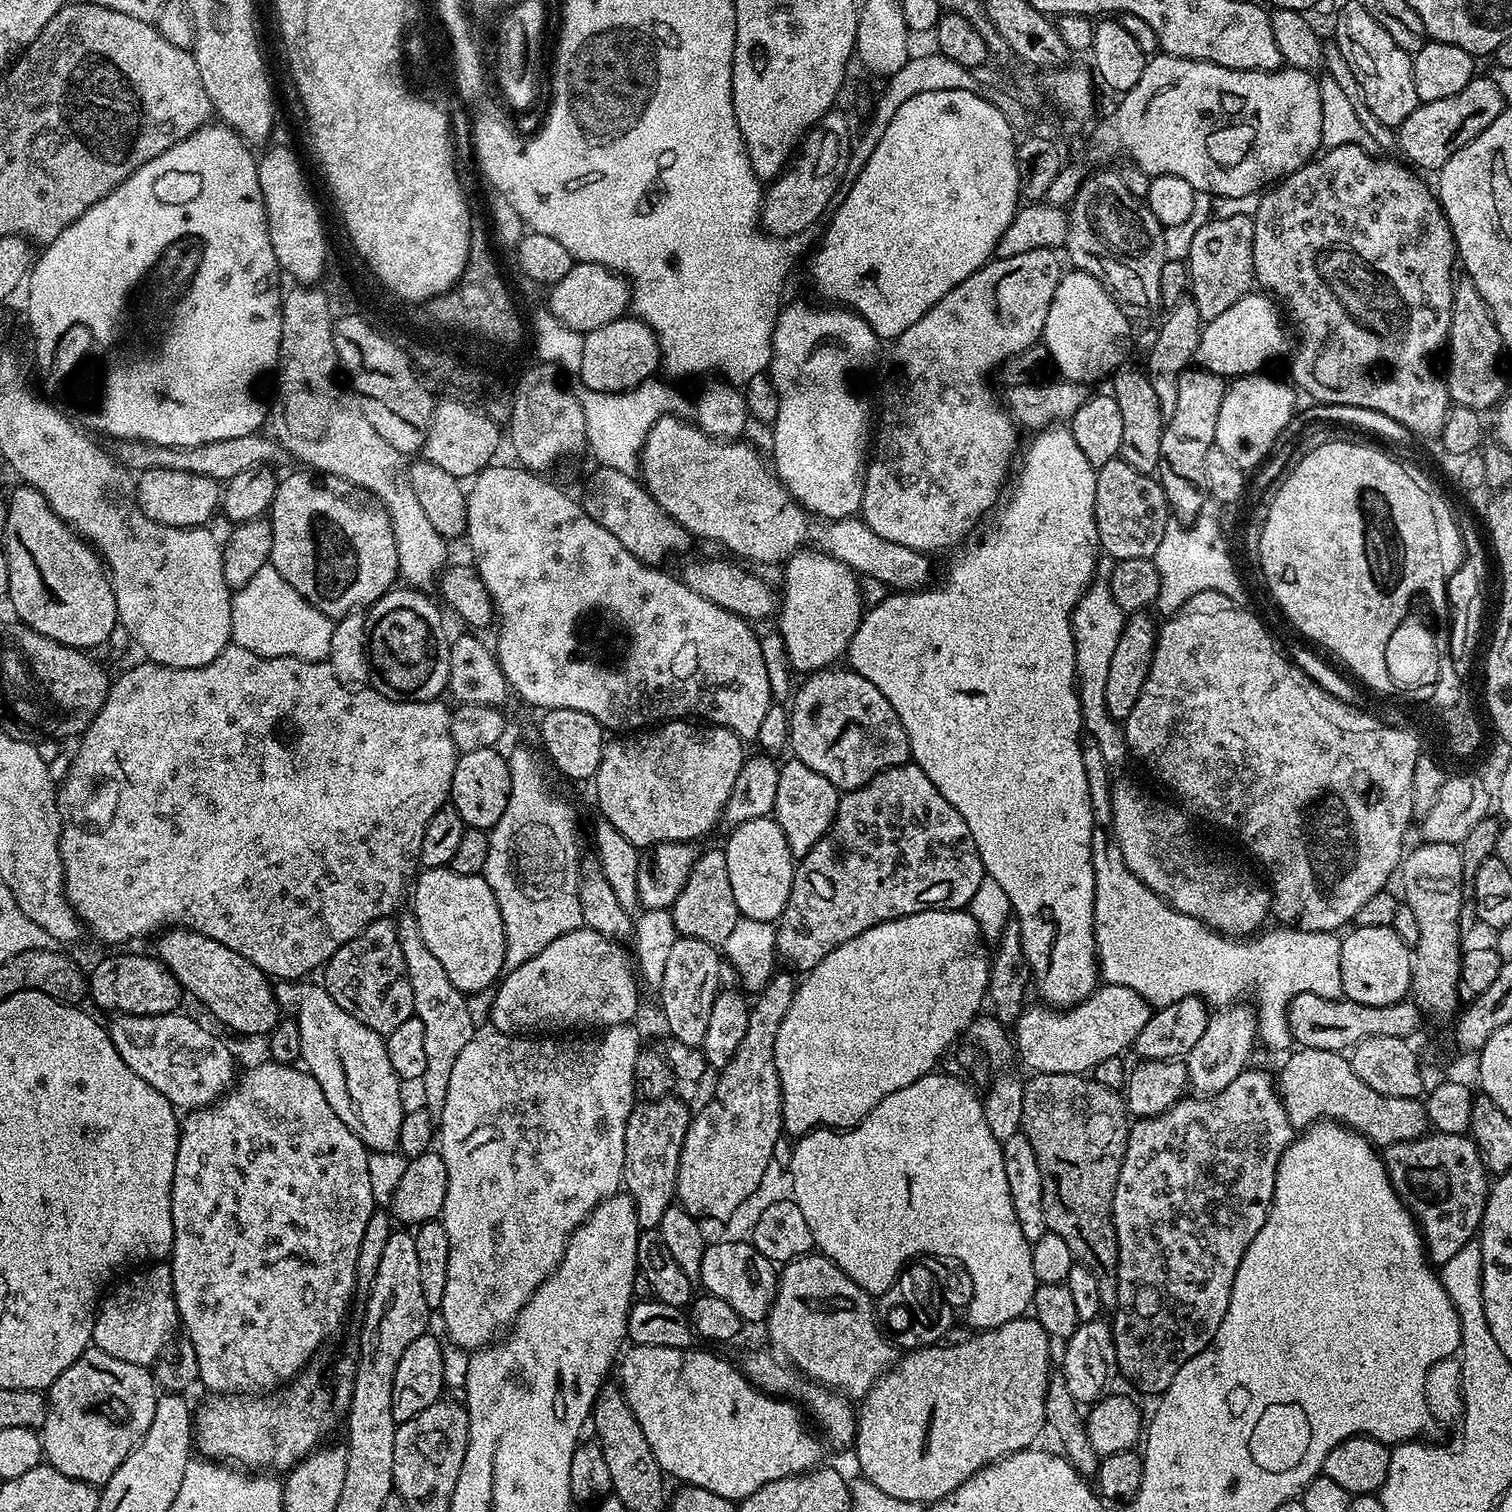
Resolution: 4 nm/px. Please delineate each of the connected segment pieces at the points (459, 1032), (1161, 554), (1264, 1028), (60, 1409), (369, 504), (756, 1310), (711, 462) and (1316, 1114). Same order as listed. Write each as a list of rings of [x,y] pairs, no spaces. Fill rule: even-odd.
[[[404,910],[399,913],[396,933],[402,946],[402,958],[406,962],[406,974],[410,978],[410,990],[414,994],[412,1010],[422,1022],[422,1043],[426,1045],[426,1074],[422,1081],[425,1100],[423,1103],[429,1112],[439,1114],[446,1106],[446,1090],[450,1086],[454,1061],[474,1035],[468,996],[459,992],[454,982],[450,982],[446,969],[439,964],[438,958],[434,958],[434,953],[427,948],[426,942],[422,942],[418,922],[411,911]]]
[[[1208,510],[1201,511],[1193,520],[1196,520],[1193,524],[1170,522],[1154,557],[1160,575],[1160,592],[1156,595],[1155,607],[1161,608],[1164,614],[1179,612],[1197,589],[1223,588],[1231,596],[1241,596],[1240,585],[1232,571],[1233,553],[1230,553],[1230,546],[1222,542],[1225,529]]]
[[[1097,795],[1094,808],[1094,934],[1098,972],[1103,983],[1130,986],[1130,990],[1138,990],[1138,994],[1142,994],[1142,998],[1146,998],[1153,1009],[1165,1008],[1187,996],[1199,996],[1209,1006],[1232,1006],[1239,1001],[1236,1000],[1239,996],[1246,995],[1252,988],[1257,1000],[1254,1011],[1258,1040],[1268,1048],[1293,1047],[1294,1041],[1288,1029],[1288,1004],[1293,997],[1307,992],[1331,1000],[1339,1000],[1344,996],[1340,961],[1341,937],[1337,933],[1302,932],[1299,928],[1276,926],[1273,932],[1261,931],[1255,938],[1237,938],[1225,936],[1223,932],[1216,931],[1198,918],[1174,910],[1129,870],[1122,850],[1117,846],[1109,828],[1112,822],[1111,799],[1107,795]]]
[[[89,1346],[46,1389],[48,1409],[40,1432],[43,1459],[71,1480],[102,1486],[126,1462],[154,1422],[157,1381],[147,1367],[112,1358]]]
[[[312,470],[300,471],[304,472],[292,472],[285,480],[283,477],[276,486],[274,502],[270,509],[272,533],[274,534],[272,558],[270,561],[271,567],[276,568],[278,574],[282,574],[282,578],[286,582],[290,582],[290,586],[294,586],[294,590],[298,594],[302,594],[302,598],[306,598],[315,608],[322,610],[327,616],[339,618],[353,610],[360,610],[365,606],[375,604],[377,598],[384,595],[385,592],[389,591],[389,589],[397,583],[400,570],[400,567],[398,566],[398,550],[396,549],[396,543],[394,542],[394,530],[392,529],[392,523],[388,517],[388,511],[384,509],[383,502],[380,501],[374,493],[366,491],[362,485],[350,482],[346,478],[317,474]]]
[[[747,1239],[720,1240],[717,1244],[709,1243],[702,1254],[700,1263],[699,1287],[707,1295],[722,1298],[729,1306],[738,1310],[741,1321],[763,1325],[768,1318],[768,1311],[776,1297],[777,1269],[773,1261],[768,1260]]]
[[[663,416],[658,422],[654,422],[654,426],[650,430],[650,434],[646,438],[644,447],[640,449],[638,457],[638,472],[642,477],[642,483],[647,488],[649,494],[658,502],[658,506],[662,506],[662,510],[666,510],[666,514],[670,514],[670,518],[674,518],[684,527],[691,536],[704,540],[713,540],[716,544],[721,544],[724,548],[729,548],[733,552],[731,555],[736,558],[744,558],[746,556],[750,560],[758,560],[766,564],[776,564],[784,562],[789,556],[799,552],[805,546],[811,545],[813,549],[824,552],[826,555],[832,556],[838,562],[842,563],[852,572],[859,574],[861,577],[869,576],[872,580],[877,580],[880,584],[889,584],[889,589],[899,590],[901,592],[914,592],[921,588],[929,587],[928,579],[932,576],[932,564],[927,555],[913,548],[906,546],[898,546],[898,542],[890,542],[886,538],[882,538],[878,534],[874,534],[874,530],[870,530],[870,526],[866,526],[866,522],[856,516],[848,516],[845,520],[826,520],[814,518],[813,514],[808,512],[801,504],[796,501],[793,496],[788,493],[788,488],[784,485],[779,476],[776,475],[773,465],[762,455],[762,452],[747,442],[740,440],[719,440],[710,434],[703,432],[695,423],[689,422],[687,419],[679,416]]]
[[[1297,1047],[1292,1054],[1293,1056],[1281,1066],[1280,1076],[1278,1072],[1278,1091],[1293,1129],[1309,1128],[1318,1120],[1335,1120],[1351,1128],[1353,1132],[1360,1133],[1376,1146],[1410,1142],[1429,1131],[1428,1111],[1423,1099],[1390,1098],[1386,1094],[1378,1094],[1378,1090],[1370,1090],[1370,1086],[1366,1086],[1366,1082],[1362,1082],[1362,1078],[1354,1074],[1352,1061],[1344,1052]]]

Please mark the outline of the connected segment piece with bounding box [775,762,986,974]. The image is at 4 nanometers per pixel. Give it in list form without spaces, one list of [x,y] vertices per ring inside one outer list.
[[[914,763],[888,768],[853,792],[843,793],[828,834],[805,856],[799,857],[792,873],[790,898],[776,929],[775,955],[793,964],[788,966],[797,973],[806,974],[818,966],[830,950],[882,922],[919,912],[967,909],[985,878],[970,826],[966,826],[962,814],[942,798],[938,786]]]

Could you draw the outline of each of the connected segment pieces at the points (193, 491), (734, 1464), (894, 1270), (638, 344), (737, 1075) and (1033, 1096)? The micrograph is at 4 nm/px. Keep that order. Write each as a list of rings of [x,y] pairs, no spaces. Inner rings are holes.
[[[146,470],[139,473],[136,480],[136,501],[154,522],[162,522],[175,528],[198,528],[209,523],[212,515],[217,515],[222,488],[217,481],[202,474],[192,474],[186,470]]]
[[[638,1344],[629,1347],[629,1352],[626,1353],[627,1351],[625,1351],[623,1353],[622,1359],[618,1364],[618,1372],[620,1368],[619,1387],[624,1393],[630,1410],[634,1410],[634,1418],[638,1418],[638,1426],[642,1426],[642,1434],[646,1434],[646,1442],[650,1442],[650,1450],[654,1450],[654,1458],[658,1462],[660,1469],[671,1479],[673,1476],[674,1479],[680,1480],[676,1482],[681,1485],[710,1490],[714,1494],[722,1494],[722,1498],[737,1502],[745,1500],[750,1494],[754,1494],[754,1490],[762,1490],[762,1486],[766,1486],[766,1482],[778,1482],[778,1478],[798,1476],[802,1472],[813,1471],[821,1463],[820,1444],[822,1445],[822,1440],[810,1427],[805,1413],[791,1399],[769,1396],[767,1392],[762,1392],[760,1389],[755,1388],[737,1365],[735,1368],[730,1361],[723,1360],[722,1357],[715,1356],[712,1352],[699,1352],[698,1348],[696,1346],[671,1348],[670,1346],[642,1346]]]
[[[933,1070],[928,1075],[910,1082],[910,1086],[902,1086],[902,1090],[894,1090],[886,1098],[882,1098],[882,1102],[878,1102],[878,1106],[870,1110],[867,1118],[854,1128],[812,1129],[795,1141],[796,1149],[792,1152],[790,1196],[796,1201],[798,1210],[802,1210],[802,1215],[806,1217],[806,1226],[810,1226],[812,1242],[818,1249],[819,1255],[833,1260],[859,1288],[866,1290],[873,1297],[879,1298],[888,1287],[891,1289],[909,1261],[923,1257],[920,1256],[923,1252],[928,1256],[945,1256],[948,1260],[957,1260],[958,1263],[964,1264],[965,1270],[972,1275],[972,1301],[968,1304],[968,1320],[973,1324],[973,1329],[987,1330],[1002,1326],[1011,1320],[1021,1319],[1032,1307],[1037,1282],[1034,1278],[1034,1266],[1030,1262],[1031,1243],[1022,1234],[1022,1226],[1018,1226],[1018,1218],[1014,1214],[1014,1202],[1010,1202],[1006,1166],[1002,1166],[1002,1141],[994,1138],[994,1134],[990,1134],[990,1126],[986,1126],[986,1114],[981,1097],[975,1096],[971,1090],[973,1091],[958,1077],[948,1076],[943,1070]]]
[[[625,314],[619,320],[606,322],[606,326],[598,326],[598,330],[585,332],[583,338],[578,379],[587,391],[625,392],[627,388],[636,388],[643,380],[653,379],[661,367],[660,344],[652,327],[631,315]]]
[[[777,971],[763,992],[751,1001],[746,1034],[741,1045],[734,1052],[734,1058],[730,1058],[728,1065],[719,1069],[717,1076],[720,1077],[716,1080],[712,1097],[688,1123],[678,1162],[675,1199],[691,1216],[709,1216],[712,1220],[724,1220],[727,1216],[734,1215],[747,1202],[748,1196],[759,1190],[760,1183],[768,1172],[768,1163],[776,1152],[776,1143],[784,1132],[780,1079],[778,1068],[774,1066],[774,1042],[778,1039],[778,1026],[782,1026],[782,1018],[786,1018],[786,1010],[790,1010],[790,1002],[794,998],[798,983],[797,977],[791,971],[788,972]]]
[[[1038,1072],[1029,1077],[1024,1080],[1020,1126],[1024,1136],[1030,1138],[1030,1146],[1034,1146],[1034,1154],[1038,1158],[1046,1226],[1048,1231],[1058,1234],[1058,1238],[1064,1239],[1066,1246],[1070,1246],[1073,1261],[1085,1264],[1090,1274],[1098,1278],[1098,1294],[1102,1296],[1102,1305],[1115,1305],[1118,1238],[1114,1230],[1112,1203],[1118,1170],[1122,1170],[1122,1158],[1126,1154],[1130,1127],[1125,1097],[1117,1089],[1107,1088],[1088,1074]]]

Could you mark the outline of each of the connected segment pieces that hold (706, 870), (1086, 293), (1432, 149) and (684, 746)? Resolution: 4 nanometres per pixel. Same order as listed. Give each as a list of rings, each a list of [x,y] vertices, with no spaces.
[[[719,847],[709,852],[701,851],[686,878],[686,886],[678,894],[670,909],[672,924],[680,936],[698,938],[702,942],[723,945],[741,914],[734,902],[734,890],[730,890],[730,874],[726,874],[726,858]]]
[[[1080,269],[1065,271],[1059,280],[1058,288],[1051,300],[1050,311],[1046,316],[1046,326],[1043,328],[1042,342],[1051,354],[1055,369],[1067,380],[1079,384],[1087,384],[1115,373],[1125,360],[1132,342],[1132,328],[1127,316],[1122,312],[1123,307],[1108,291],[1100,280],[1086,274]]]
[[[1480,75],[1458,90],[1458,94],[1450,94],[1450,98],[1438,98],[1438,102],[1421,102],[1410,118],[1398,125],[1400,148],[1405,156],[1403,159],[1417,169],[1439,170],[1451,156],[1462,150],[1462,146],[1478,138],[1478,134],[1482,134],[1482,130],[1486,130],[1486,126],[1490,126],[1490,122],[1494,122],[1494,118],[1498,118],[1505,107],[1503,90],[1494,81]]]
[[[669,720],[655,730],[625,736],[628,736],[625,740],[609,739],[605,743],[594,777],[596,800],[604,815],[601,817],[617,828],[637,850],[647,850],[668,840],[699,841],[699,836],[706,835],[723,817],[726,800],[746,759],[745,743],[729,728],[701,726],[688,720]]]

